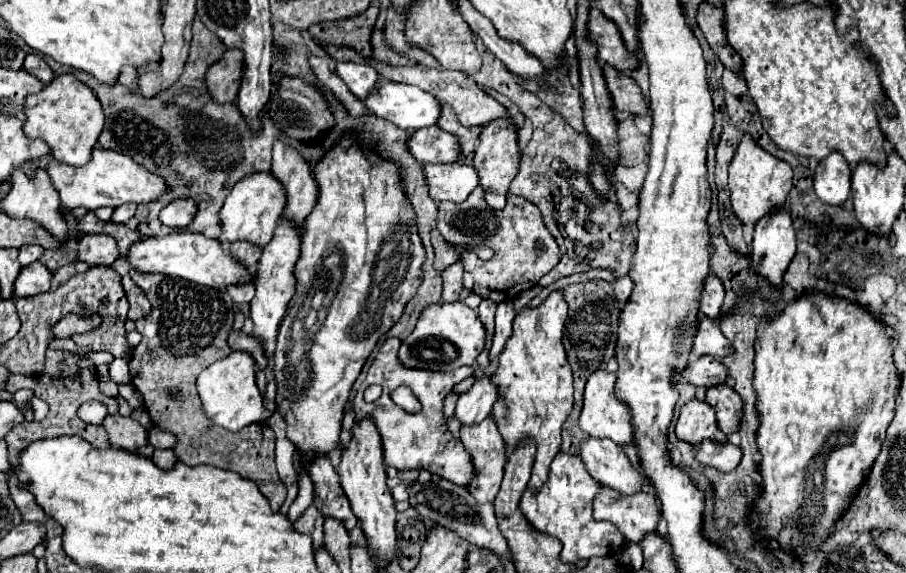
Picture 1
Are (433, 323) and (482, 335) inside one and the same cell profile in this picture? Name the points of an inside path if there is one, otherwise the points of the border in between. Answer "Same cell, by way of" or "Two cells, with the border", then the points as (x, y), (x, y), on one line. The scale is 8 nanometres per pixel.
Same cell, by way of (457, 338)

